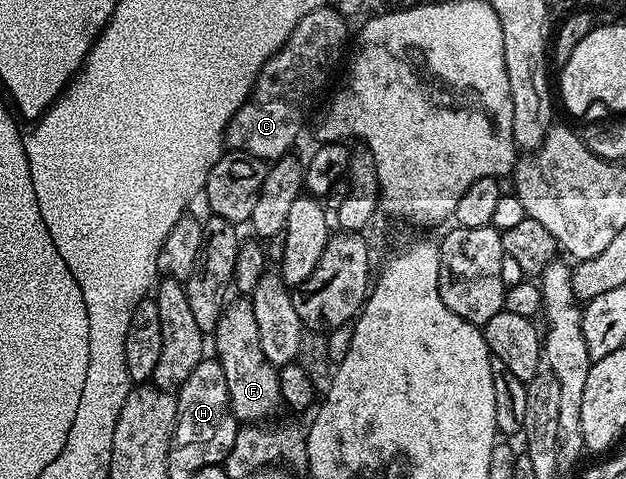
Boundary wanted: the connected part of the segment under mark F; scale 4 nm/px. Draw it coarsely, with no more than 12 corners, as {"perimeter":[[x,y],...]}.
{"perimeter":[[252,300],[224,306],[215,332],[230,411],[265,423],[283,405],[259,347]]}

